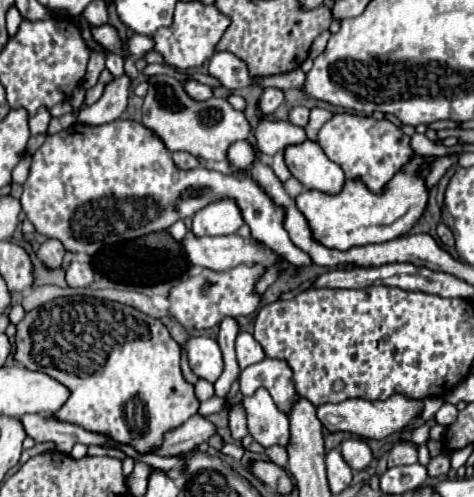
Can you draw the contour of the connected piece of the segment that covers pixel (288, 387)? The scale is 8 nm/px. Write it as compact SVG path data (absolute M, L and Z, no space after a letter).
M264 358L262 362L242 370L240 392L244 396L252 396L258 388L266 388L276 406L286 414L288 410L292 410L292 402L296 402L298 398L292 382L292 368L284 360Z

